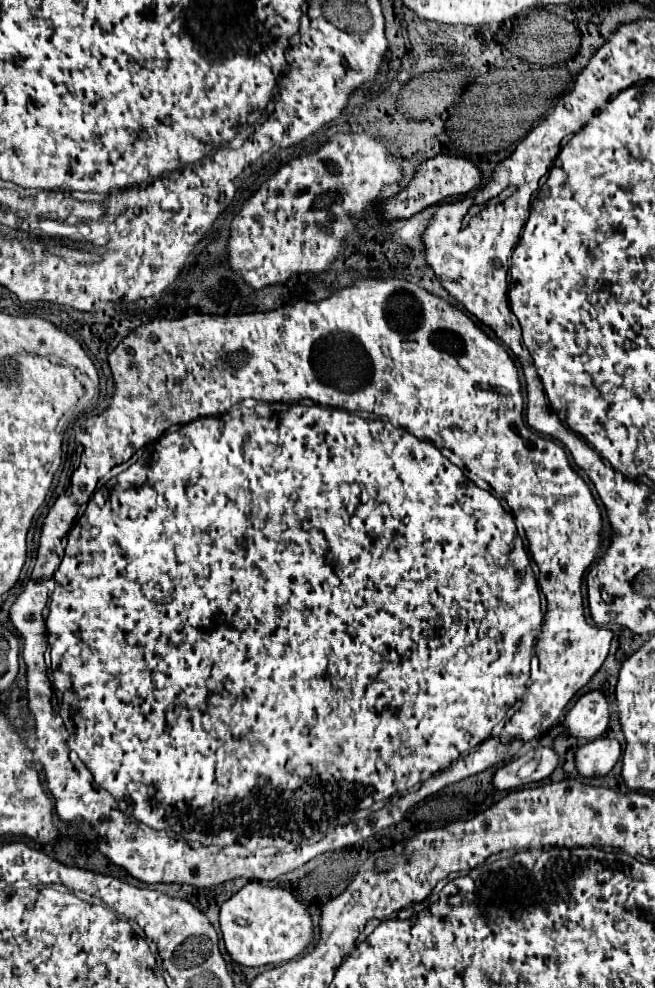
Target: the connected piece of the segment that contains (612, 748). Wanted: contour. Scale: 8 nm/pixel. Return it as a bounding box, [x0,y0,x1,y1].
[576,737,620,779]

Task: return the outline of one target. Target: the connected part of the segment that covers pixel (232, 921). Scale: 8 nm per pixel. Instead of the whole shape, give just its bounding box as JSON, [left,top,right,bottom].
[220,881,312,967]

